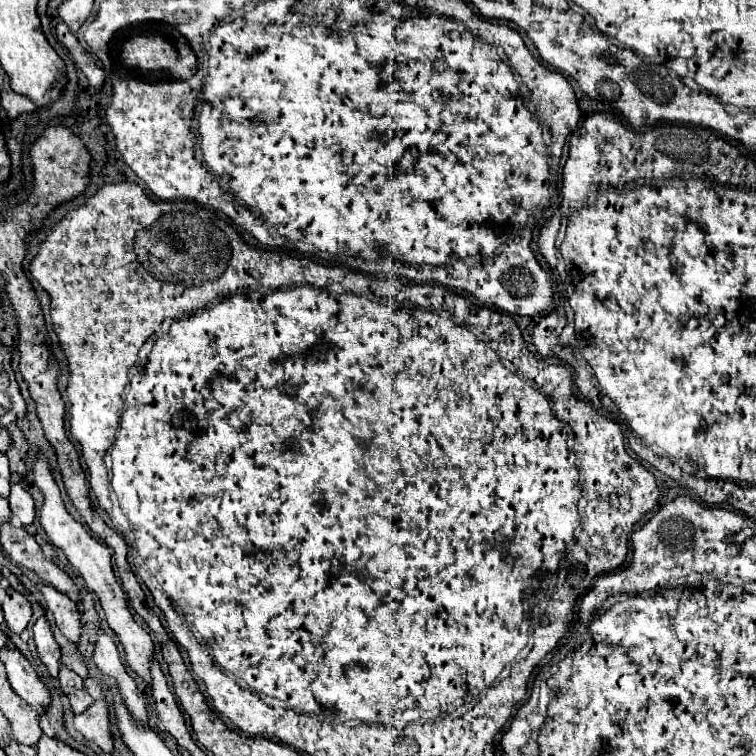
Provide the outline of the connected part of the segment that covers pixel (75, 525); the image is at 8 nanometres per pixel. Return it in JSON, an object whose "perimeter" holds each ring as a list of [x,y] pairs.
{"perimeter":[[[38,458],[38,460],[34,462],[34,466],[32,466],[32,476],[34,476],[34,484],[36,484],[36,486],[42,490],[42,494],[44,494],[44,506],[42,506],[42,510],[40,510],[40,524],[42,524],[44,532],[48,534],[50,542],[52,542],[54,546],[58,546],[58,548],[66,554],[68,562],[70,562],[72,568],[82,576],[82,580],[86,582],[86,586],[88,586],[94,594],[98,594],[100,604],[102,604],[102,608],[104,608],[104,612],[106,612],[108,626],[118,634],[118,640],[120,640],[122,646],[124,646],[124,654],[126,654],[128,666],[146,682],[148,688],[152,688],[150,666],[152,666],[154,644],[152,644],[150,634],[134,620],[134,616],[132,616],[132,612],[130,612],[130,608],[128,608],[126,594],[124,594],[120,582],[116,580],[116,576],[114,576],[114,572],[112,572],[112,550],[110,550],[106,544],[94,540],[94,538],[86,532],[86,528],[70,516],[70,512],[66,510],[66,506],[64,506],[64,502],[62,502],[62,498],[60,498],[60,490],[58,490],[56,482],[54,482],[54,476],[52,476],[52,472],[50,472],[46,460]]]}

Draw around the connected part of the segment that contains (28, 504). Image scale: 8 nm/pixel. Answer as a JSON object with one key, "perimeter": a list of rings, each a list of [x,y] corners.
{"perimeter":[[[12,484],[12,494],[8,500],[10,500],[12,518],[22,522],[22,526],[30,526],[34,522],[34,516],[36,516],[34,498],[30,496],[30,492],[20,484]]]}

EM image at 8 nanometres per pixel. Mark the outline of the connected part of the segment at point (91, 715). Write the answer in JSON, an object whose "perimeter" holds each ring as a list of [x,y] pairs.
{"perimeter":[[[104,698],[94,700],[86,712],[76,714],[74,726],[78,732],[86,736],[86,740],[94,742],[104,752],[114,750],[114,740],[112,740],[112,730],[110,730],[110,710]]]}

